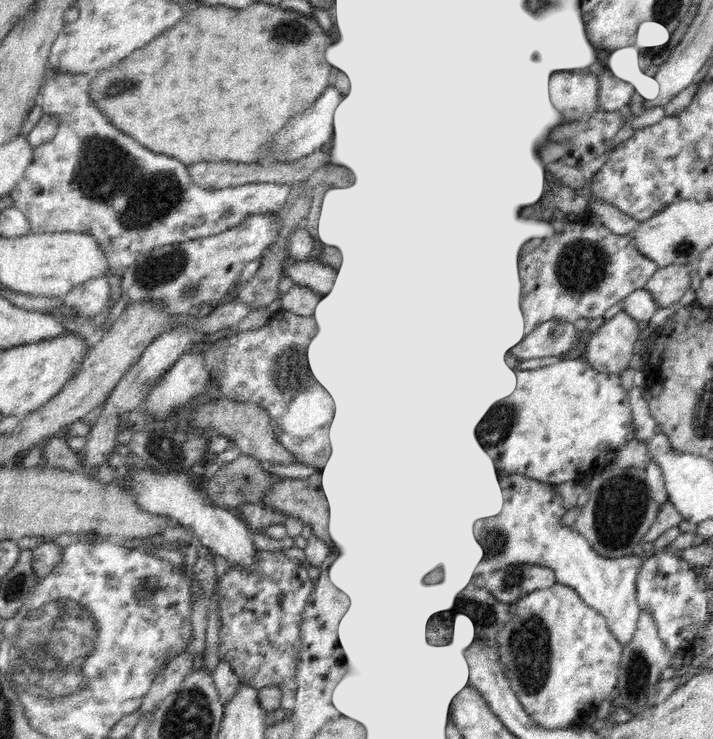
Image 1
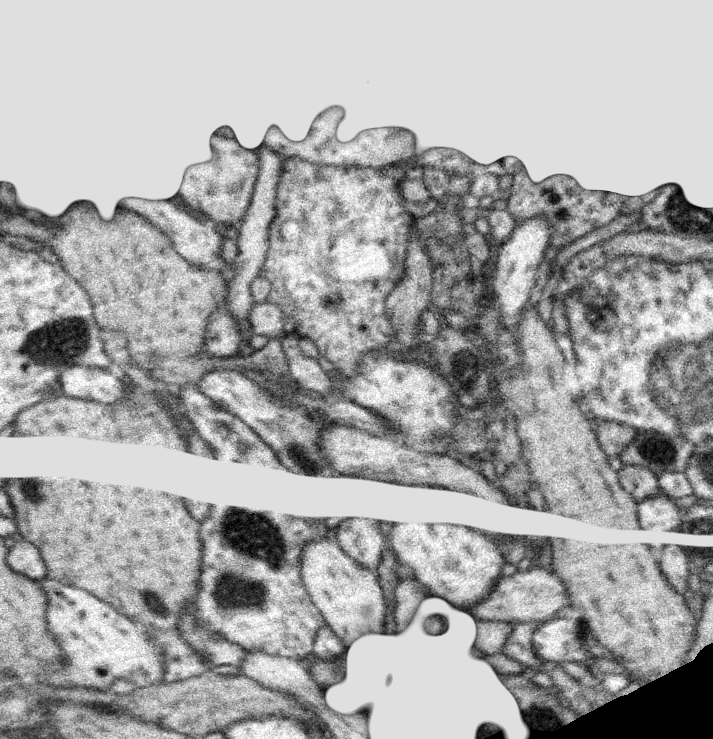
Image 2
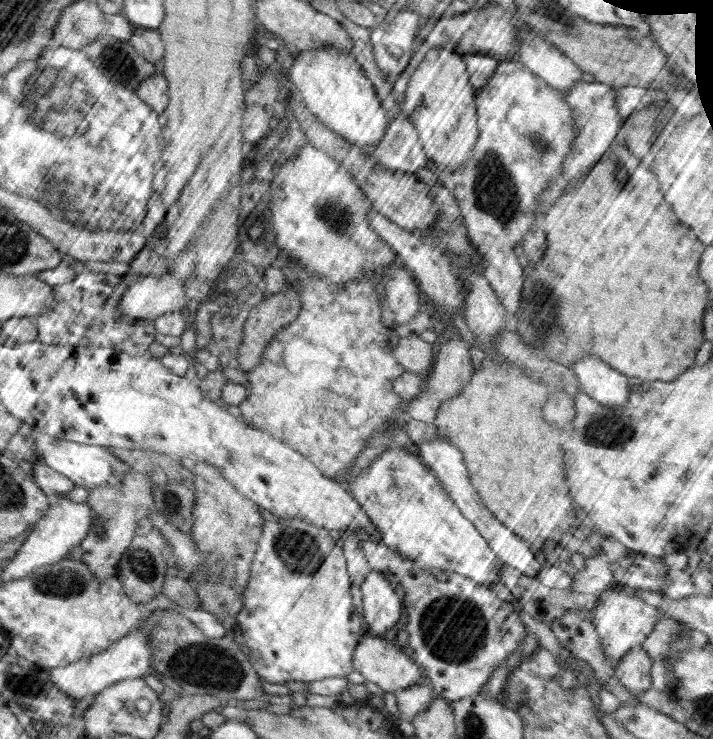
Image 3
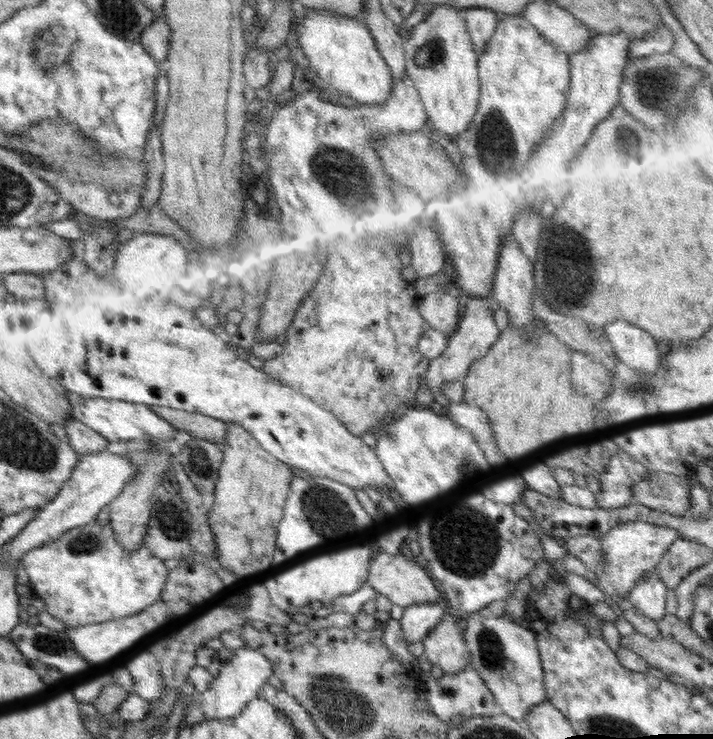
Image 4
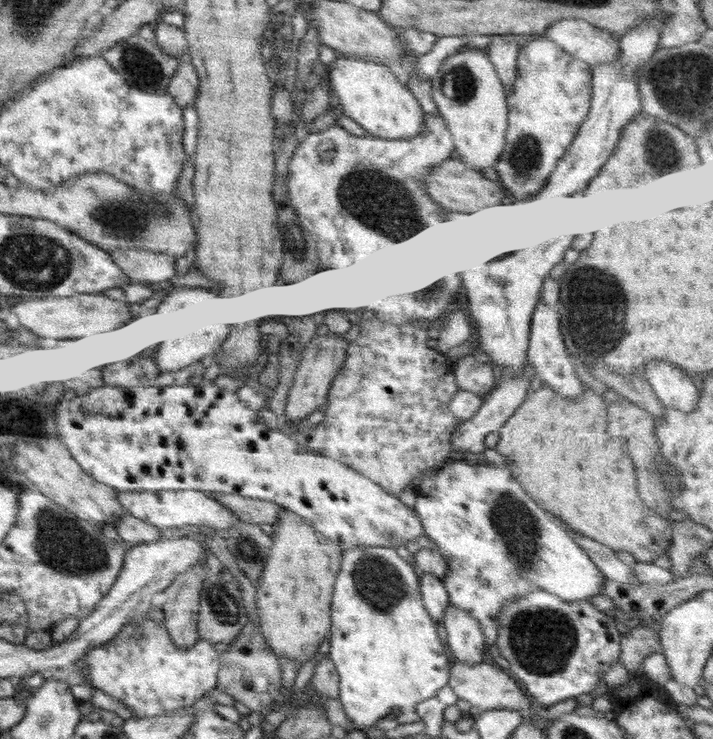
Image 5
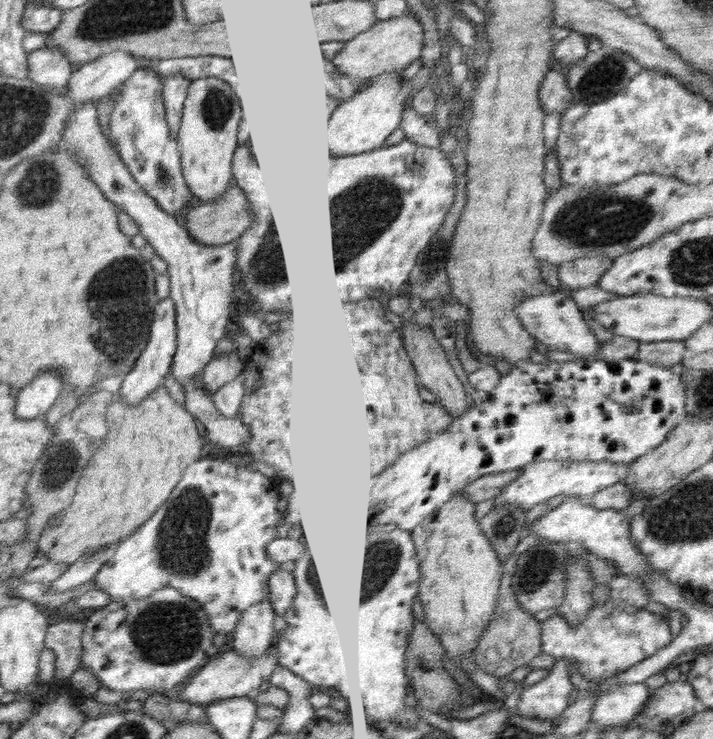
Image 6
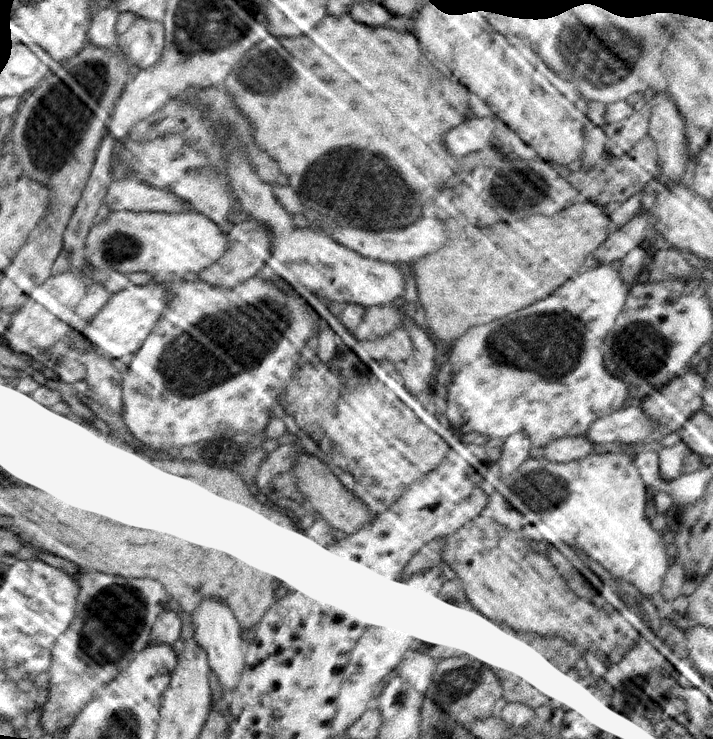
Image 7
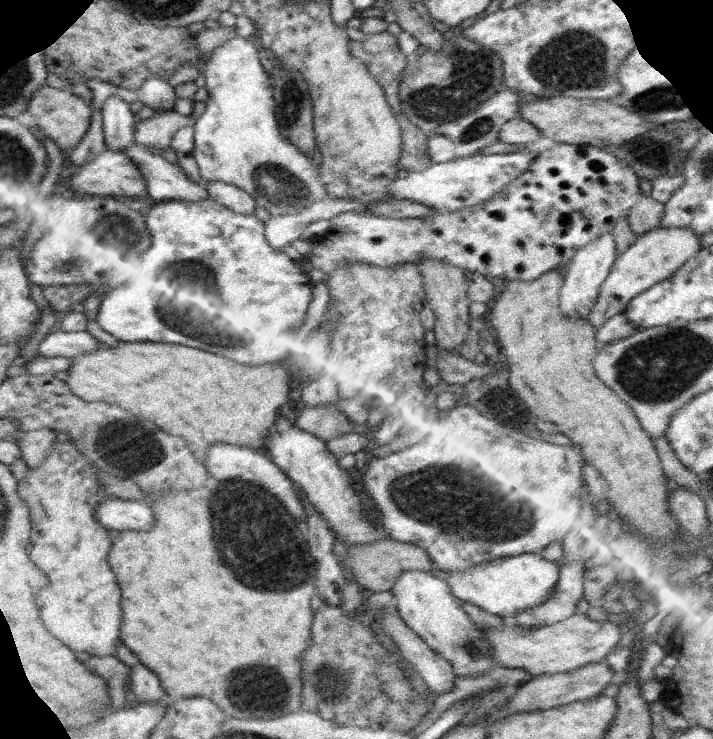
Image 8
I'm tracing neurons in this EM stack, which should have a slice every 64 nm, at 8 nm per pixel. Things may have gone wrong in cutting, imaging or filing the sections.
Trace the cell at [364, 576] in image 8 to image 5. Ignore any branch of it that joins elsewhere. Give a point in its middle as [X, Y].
[456, 185]

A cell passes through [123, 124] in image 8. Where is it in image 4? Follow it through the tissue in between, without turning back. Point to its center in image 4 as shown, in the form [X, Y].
[417, 622]

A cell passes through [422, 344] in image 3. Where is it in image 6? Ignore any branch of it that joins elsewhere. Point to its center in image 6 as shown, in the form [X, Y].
[218, 372]

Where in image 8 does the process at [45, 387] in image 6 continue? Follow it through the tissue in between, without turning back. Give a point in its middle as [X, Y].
[112, 513]

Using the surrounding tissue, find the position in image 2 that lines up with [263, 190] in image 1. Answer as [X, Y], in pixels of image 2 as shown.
[187, 405]

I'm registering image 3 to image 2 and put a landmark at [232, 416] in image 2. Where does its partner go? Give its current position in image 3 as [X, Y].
[487, 276]

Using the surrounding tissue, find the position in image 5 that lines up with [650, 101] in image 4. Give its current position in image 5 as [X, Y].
[675, 97]

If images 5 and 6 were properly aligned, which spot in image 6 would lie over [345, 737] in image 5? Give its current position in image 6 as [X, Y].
[400, 714]

